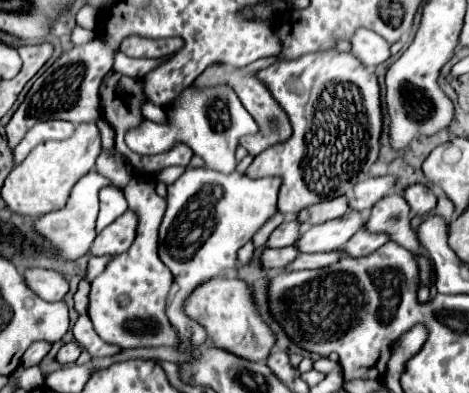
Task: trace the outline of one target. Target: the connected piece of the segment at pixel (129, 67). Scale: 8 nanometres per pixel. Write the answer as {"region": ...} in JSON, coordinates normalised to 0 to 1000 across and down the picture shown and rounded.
{"region":[[[252,132],[247,148],[243,148],[243,158],[247,158],[247,183],[252,183],[252,188],[277,193],[277,198],[307,198],[311,183],[320,183],[324,173],[333,173],[333,163],[341,158],[341,148],[337,148],[337,153],[273,148],[273,142],[264,142],[260,132]]]}

